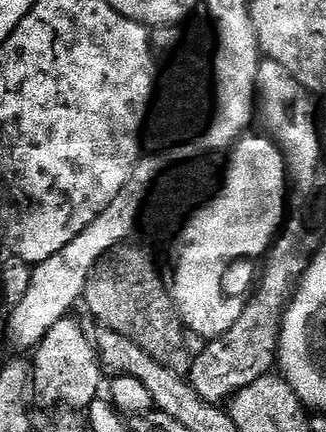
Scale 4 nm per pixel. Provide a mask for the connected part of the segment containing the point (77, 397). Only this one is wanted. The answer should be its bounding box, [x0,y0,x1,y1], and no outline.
[31,317,103,409]

